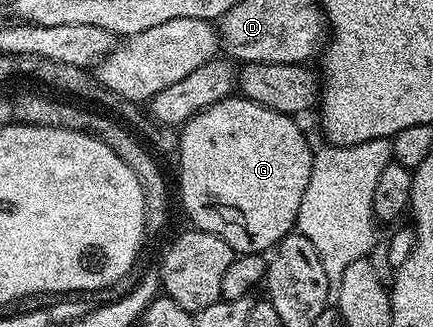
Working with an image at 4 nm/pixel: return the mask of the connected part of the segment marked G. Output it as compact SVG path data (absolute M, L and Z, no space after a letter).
M242 97L223 99L217 105L197 113L189 122L184 123L177 135L177 156L179 155L179 195L183 198L183 207L192 219L194 226L200 231L208 231L221 237L231 246L231 250L240 255L267 253L280 243L284 237L296 230L295 218L301 209L301 197L305 197L305 188L309 186L309 173L313 169L313 146L307 140L307 135L298 127L296 120L280 111L269 109L260 103L254 103Z

